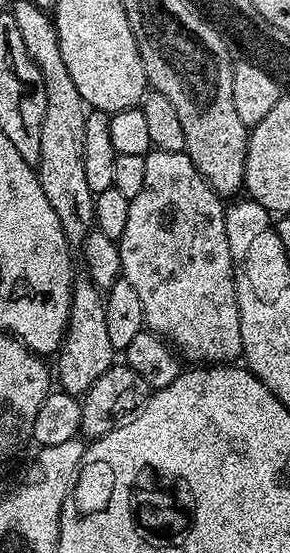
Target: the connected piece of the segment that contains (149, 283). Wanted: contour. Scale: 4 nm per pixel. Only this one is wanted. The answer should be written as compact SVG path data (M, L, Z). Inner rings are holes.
M151 149L146 155L144 164L144 188L140 188L140 196L130 200L128 208L128 224L124 227L124 236L117 241L120 252L120 264L122 265L121 277L136 288L140 295L140 304L144 304L144 316L146 326L154 333L165 338L171 347L187 363L190 364L234 364L242 358L242 341L240 340L240 312L236 300L236 288L234 287L234 261L228 248L228 232L226 231L226 212L223 199L206 183L204 176L192 164L192 160L185 152L164 152L163 150Z

